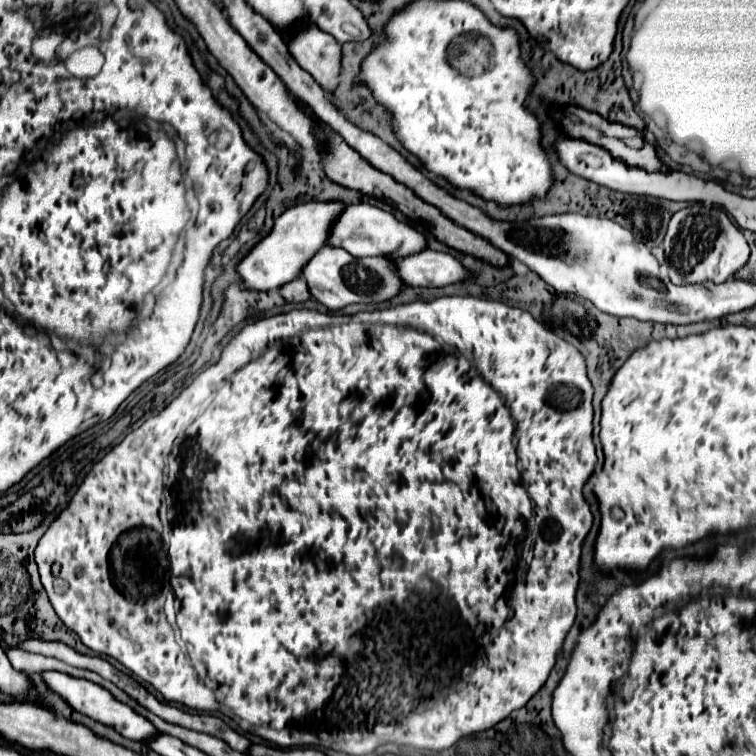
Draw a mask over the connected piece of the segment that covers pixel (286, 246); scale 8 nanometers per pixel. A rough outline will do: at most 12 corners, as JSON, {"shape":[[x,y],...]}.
{"shape":[[342,203],[286,209],[236,265],[248,291],[296,279]]}

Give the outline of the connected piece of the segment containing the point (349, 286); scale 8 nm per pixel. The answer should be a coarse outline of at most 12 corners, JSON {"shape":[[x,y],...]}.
{"shape":[[322,247],[302,269],[312,299],[336,311],[382,303],[404,285],[388,257]]}

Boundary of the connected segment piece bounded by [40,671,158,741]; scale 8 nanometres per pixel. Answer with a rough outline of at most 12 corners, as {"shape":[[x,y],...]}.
{"shape":[[42,675],[74,711],[128,739],[158,733],[148,719],[92,681]]}

